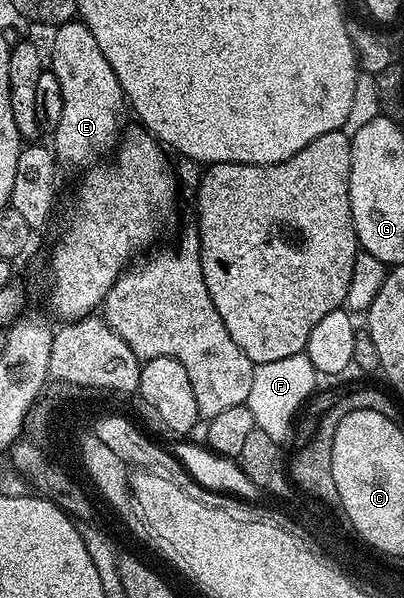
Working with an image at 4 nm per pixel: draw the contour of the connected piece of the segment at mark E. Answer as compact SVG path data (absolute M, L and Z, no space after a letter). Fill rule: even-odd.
M73 19L55 26L53 33L50 72L58 79L58 87L62 87L62 119L58 119L53 136L56 138L50 145L61 166L92 167L115 150L122 136L120 112L126 109L126 98L114 67L106 63L106 55L102 55L94 35L90 35L90 27Z

